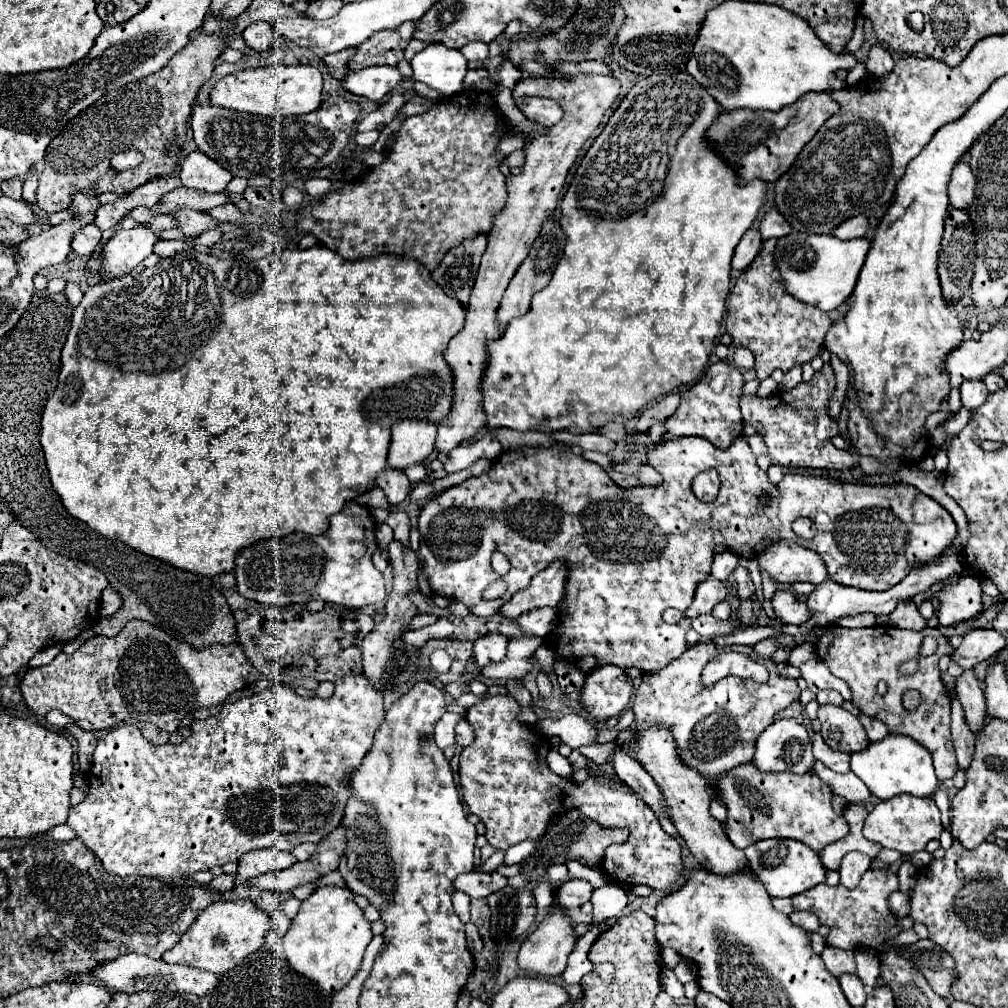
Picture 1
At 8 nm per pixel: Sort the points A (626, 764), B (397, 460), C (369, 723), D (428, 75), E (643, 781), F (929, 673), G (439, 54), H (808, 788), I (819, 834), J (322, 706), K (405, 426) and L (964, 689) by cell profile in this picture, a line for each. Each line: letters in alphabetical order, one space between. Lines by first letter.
A E
B K
C J
D G
F
H I
L

